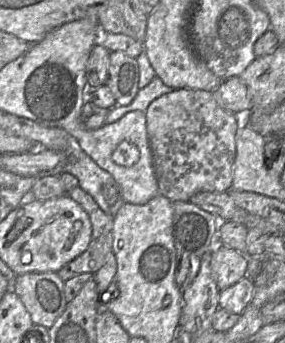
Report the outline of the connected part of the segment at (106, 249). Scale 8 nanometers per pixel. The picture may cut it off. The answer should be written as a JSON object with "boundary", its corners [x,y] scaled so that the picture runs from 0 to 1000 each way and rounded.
{"boundary":[[[281,545],[256,548],[235,569],[305,618],[323,682],[305,726],[200,793],[225,822],[288,796],[333,799],[393,735],[396,703],[396,633],[354,612],[323,571]]]}

